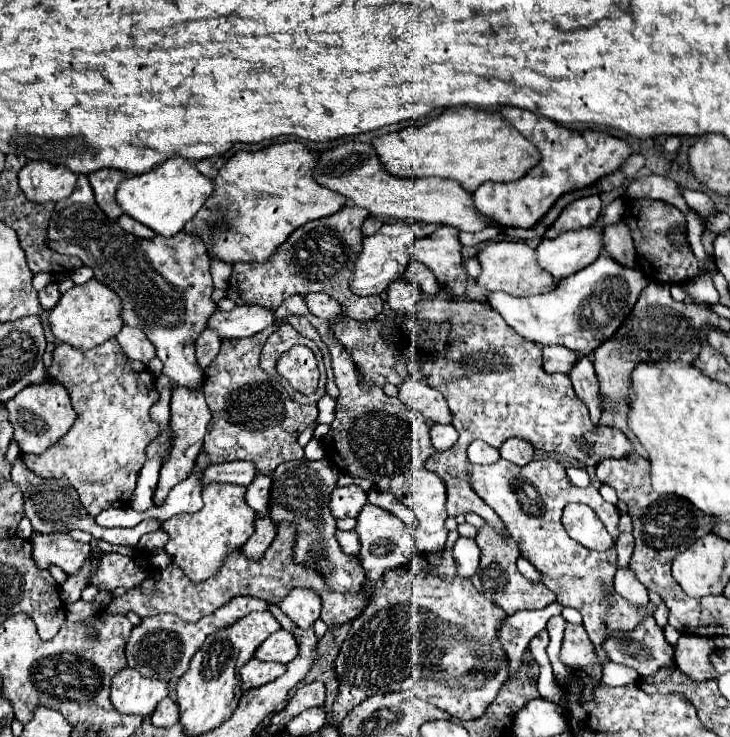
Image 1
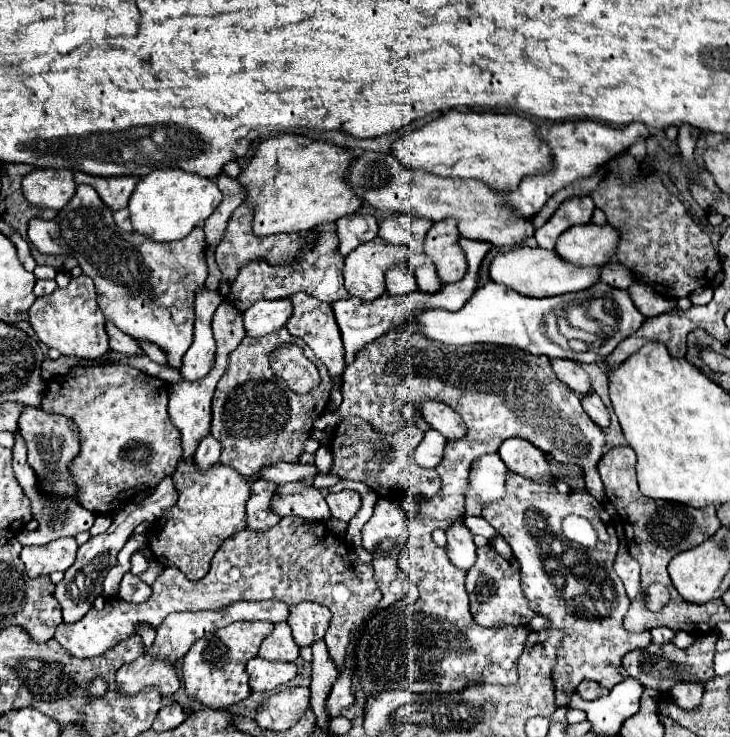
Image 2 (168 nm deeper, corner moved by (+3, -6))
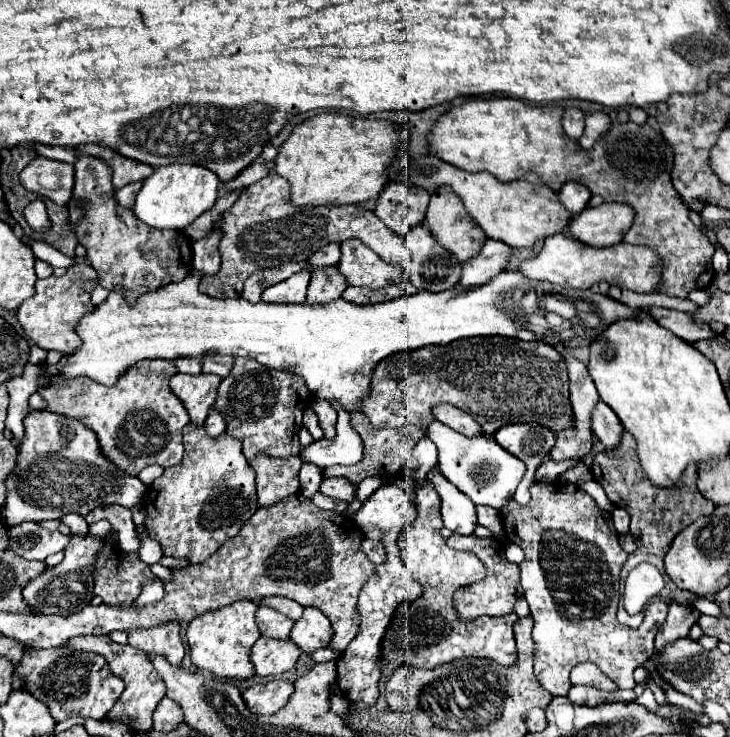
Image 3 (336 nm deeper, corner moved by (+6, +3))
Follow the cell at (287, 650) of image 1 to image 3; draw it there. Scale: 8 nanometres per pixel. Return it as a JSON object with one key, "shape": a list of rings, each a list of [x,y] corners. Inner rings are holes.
{"shape":[[[259,606],[257,608],[257,626],[259,626],[261,636],[269,636],[273,640],[289,640],[293,620],[275,612],[273,608]]]}

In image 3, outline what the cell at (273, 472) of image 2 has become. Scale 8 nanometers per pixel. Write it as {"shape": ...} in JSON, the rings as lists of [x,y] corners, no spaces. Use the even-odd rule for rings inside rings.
{"shape":[[[328,401],[337,410],[337,436],[333,440],[319,440],[301,450],[299,458],[305,464],[315,464],[319,468],[335,464],[357,464],[363,458],[363,444],[359,434],[349,424],[349,414],[337,401]]]}

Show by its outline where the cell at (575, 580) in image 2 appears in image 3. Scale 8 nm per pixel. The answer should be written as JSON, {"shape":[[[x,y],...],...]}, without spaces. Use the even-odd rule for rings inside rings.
{"shape":[[[533,482],[531,484],[531,502],[521,506],[511,500],[501,510],[503,530],[509,542],[517,544],[525,552],[521,568],[521,586],[525,590],[525,600],[531,608],[531,618],[535,622],[533,642],[535,642],[535,676],[539,684],[549,690],[553,696],[567,696],[569,692],[569,672],[579,662],[593,662],[619,688],[635,688],[633,670],[655,652],[655,634],[665,622],[668,605],[654,600],[644,610],[644,620],[639,628],[633,629],[617,622],[617,604],[619,604],[619,572],[627,560],[627,552],[619,546],[619,536],[597,502],[579,490],[573,484],[557,482]]]}

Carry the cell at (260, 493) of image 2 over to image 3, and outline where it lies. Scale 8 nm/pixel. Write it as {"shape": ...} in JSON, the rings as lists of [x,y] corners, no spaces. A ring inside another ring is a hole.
{"shape":[[[259,456],[253,460],[253,470],[257,474],[257,504],[267,508],[279,500],[299,492],[299,456],[291,458],[271,458]]]}

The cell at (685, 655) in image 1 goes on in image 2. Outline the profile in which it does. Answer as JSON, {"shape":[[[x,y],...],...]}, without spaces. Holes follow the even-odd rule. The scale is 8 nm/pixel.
{"shape":[[[680,683],[680,685],[674,685],[674,689],[670,691],[670,697],[680,709],[694,711],[702,703],[702,693],[704,693],[704,685]]]}

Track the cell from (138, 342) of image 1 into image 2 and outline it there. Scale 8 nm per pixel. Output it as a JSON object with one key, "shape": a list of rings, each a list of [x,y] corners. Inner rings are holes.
{"shape":[[[106,319],[106,333],[108,333],[108,339],[110,339],[110,349],[126,353],[126,355],[144,355],[144,351],[138,347],[138,343],[130,335],[124,335],[124,331],[120,331],[108,319]]]}

